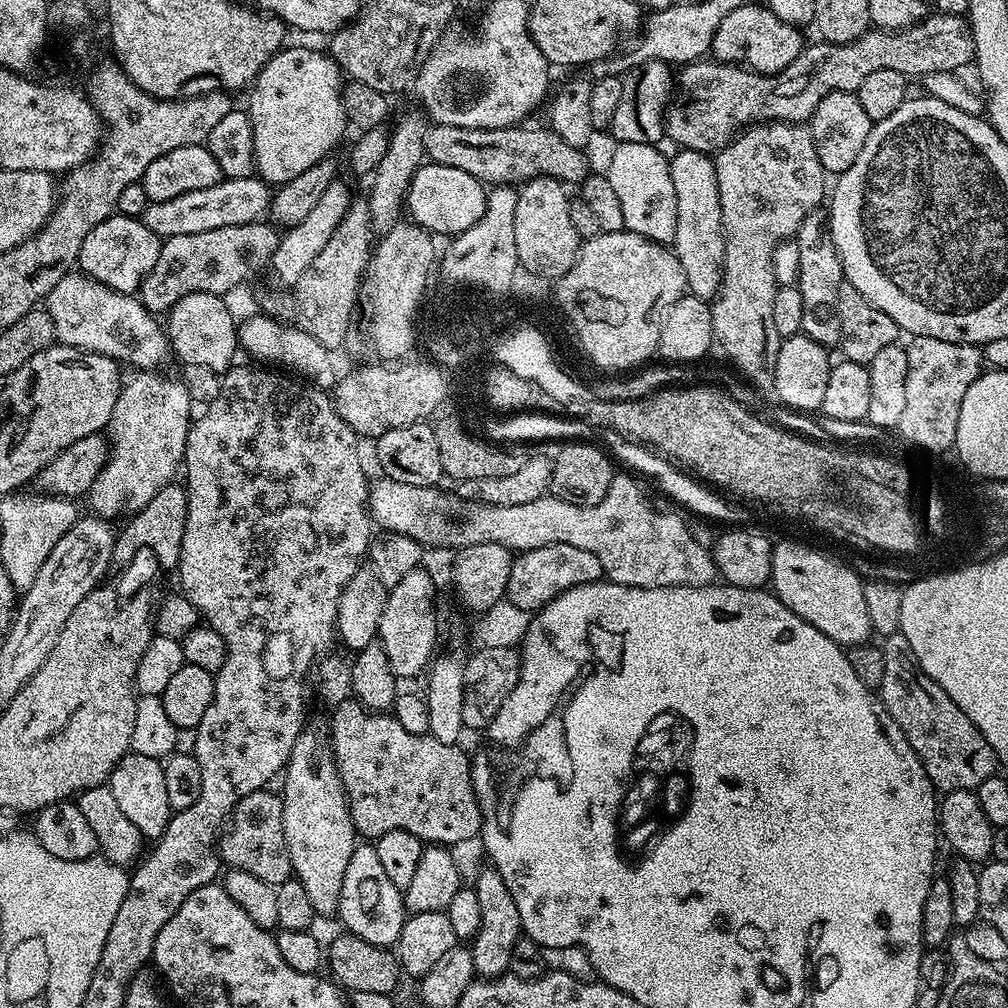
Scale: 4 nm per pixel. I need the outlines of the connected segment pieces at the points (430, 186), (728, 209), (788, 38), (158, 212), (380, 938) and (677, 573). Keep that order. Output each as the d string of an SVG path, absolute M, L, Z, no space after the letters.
M425 162L414 174L408 187L406 212L411 223L420 225L424 231L437 237L455 238L461 232L470 230L488 205L488 192L474 174L466 174L466 170L458 170L454 166L442 166L435 162Z
M765 122L753 124L741 131L725 148L715 153L718 198L722 206L722 230L724 231L724 278L720 290L711 301L712 335L721 348L748 380L763 386L774 379L774 362L778 362L780 336L774 328L774 296L778 287L772 273L772 252L776 245L795 237L808 213L819 209L820 199L825 199L826 173L818 160L814 138L804 124Z
M753 2L750 6L738 6L731 14L722 18L718 30L712 39L711 55L726 64L739 64L753 72L780 72L806 46L806 39L795 24L782 22L778 14L774 14L763 3Z
M256 175L246 179L221 179L219 184L203 190L170 198L166 202L150 202L140 219L143 224L163 239L181 234L206 233L207 230L224 229L226 226L257 223L271 207L271 185Z
M357 843L354 854L350 854L350 863L346 866L346 878L342 878L338 920L344 923L343 927L352 935L379 948L391 949L402 934L405 919L402 889L390 882L382 861L378 859L375 843Z
M613 475L610 490L602 502L594 506L578 506L557 496L547 495L534 502L525 502L522 506L494 506L493 504L477 504L465 502L455 495L447 496L439 492L439 487L423 488L410 486L406 482L394 482L387 478L373 479L368 490L368 511L372 519L385 532L397 532L414 538L425 546L445 544L451 550L459 550L466 546L474 546L482 542L498 542L498 546L511 548L519 554L526 550L534 550L538 546L565 544L579 546L581 550L590 550L598 562L602 562L602 570L607 579L615 584L638 586L639 588L661 588L662 586L706 586L717 579L716 564L712 561L709 549L703 548L691 537L688 529L689 521L668 508L659 508L646 493L640 489L635 475Z

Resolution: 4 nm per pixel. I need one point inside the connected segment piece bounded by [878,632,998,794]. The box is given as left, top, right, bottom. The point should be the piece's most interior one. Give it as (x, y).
(955, 756)

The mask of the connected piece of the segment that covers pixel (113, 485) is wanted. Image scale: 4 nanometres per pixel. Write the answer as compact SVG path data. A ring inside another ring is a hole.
M160 370L133 371L133 376L123 381L114 414L108 419L108 461L98 478L94 478L86 503L95 515L109 522L115 521L115 516L123 517L146 506L158 490L173 483L175 476L172 475L181 471L188 429L194 416L192 396L182 381L162 373Z

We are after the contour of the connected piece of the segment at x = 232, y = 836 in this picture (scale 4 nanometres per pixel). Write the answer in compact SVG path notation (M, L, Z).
M272 790L241 796L226 831L218 841L218 855L229 869L244 870L273 886L293 879L294 873L282 830L282 802Z

